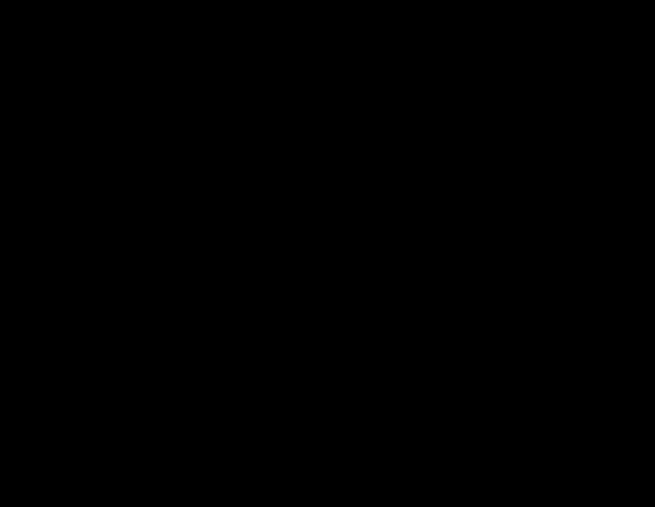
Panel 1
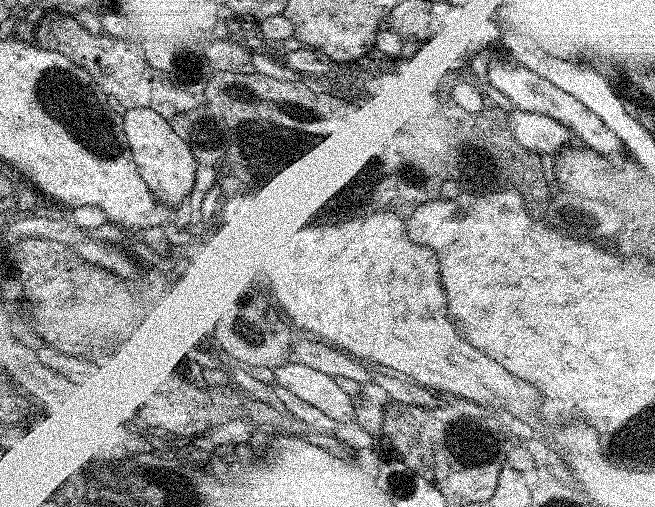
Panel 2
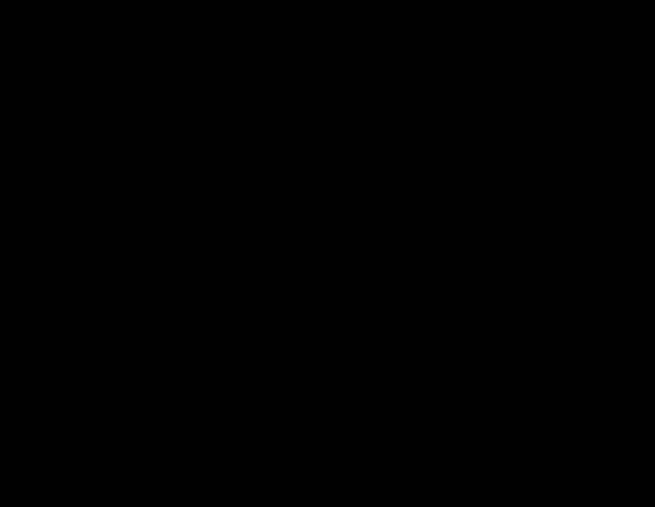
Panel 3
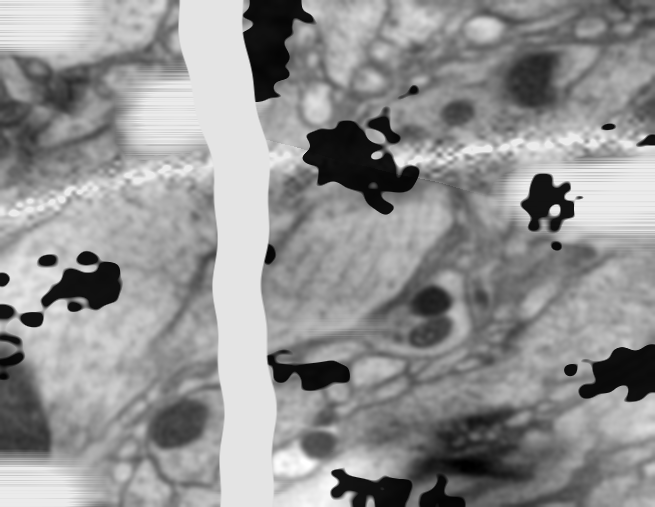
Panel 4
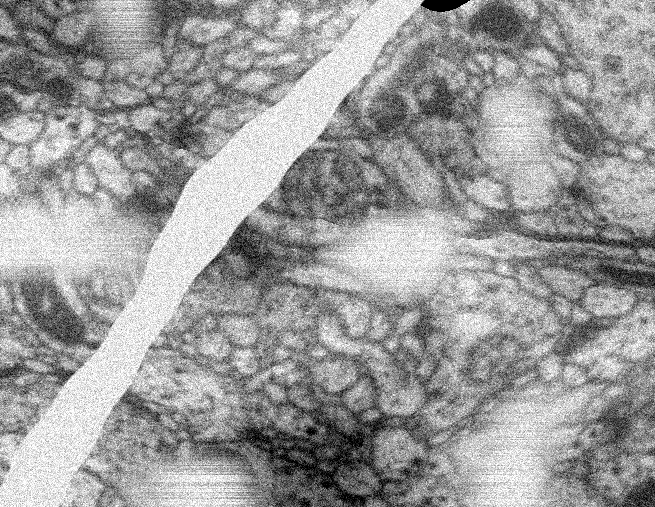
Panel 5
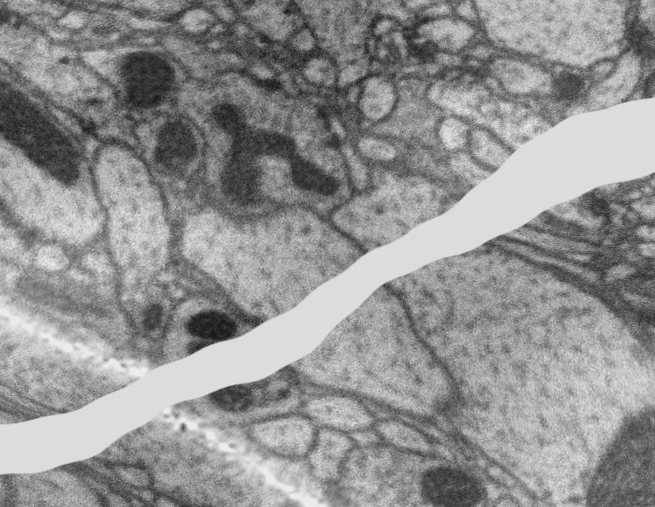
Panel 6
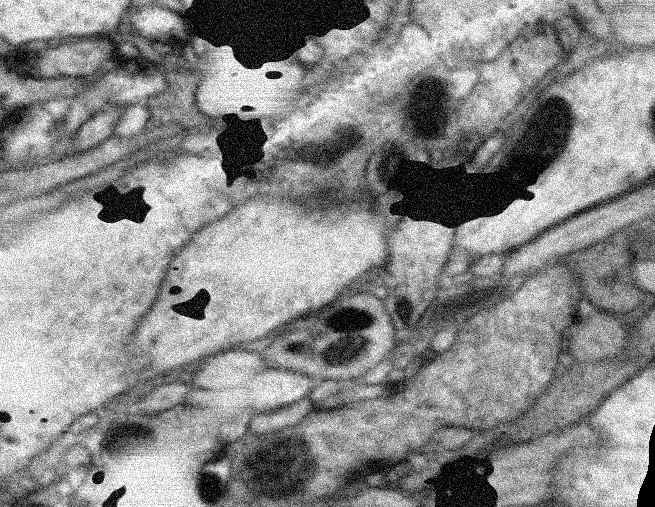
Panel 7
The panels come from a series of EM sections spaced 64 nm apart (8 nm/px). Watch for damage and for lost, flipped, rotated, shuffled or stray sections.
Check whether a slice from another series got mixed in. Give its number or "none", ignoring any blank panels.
5

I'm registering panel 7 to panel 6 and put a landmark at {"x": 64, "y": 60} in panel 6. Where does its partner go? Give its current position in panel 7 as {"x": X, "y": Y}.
{"x": 485, "y": 82}

